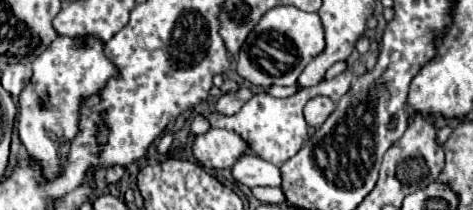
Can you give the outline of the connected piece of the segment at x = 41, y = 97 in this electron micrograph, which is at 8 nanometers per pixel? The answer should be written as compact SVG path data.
M57 36L51 46L35 58L33 78L19 96L17 128L27 154L39 162L45 178L57 176L67 158L71 140L79 130L79 106L83 98L97 94L113 76L117 76L117 68L105 58L103 42L97 42L97 38L73 42L73 38Z

